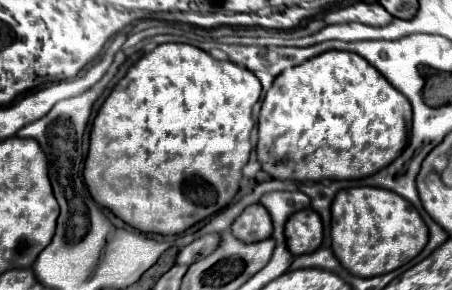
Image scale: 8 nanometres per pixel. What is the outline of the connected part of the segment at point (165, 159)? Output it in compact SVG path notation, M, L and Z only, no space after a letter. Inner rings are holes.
M165 43L142 56L112 88L98 110L90 132L90 150L84 180L98 204L110 208L126 224L148 234L182 234L200 220L228 206L242 180L242 168L250 158L250 132L254 128L252 106L260 100L262 86L254 72L214 60L208 52L185 43ZM200 178L214 188L216 202L194 202L184 192L186 182Z

